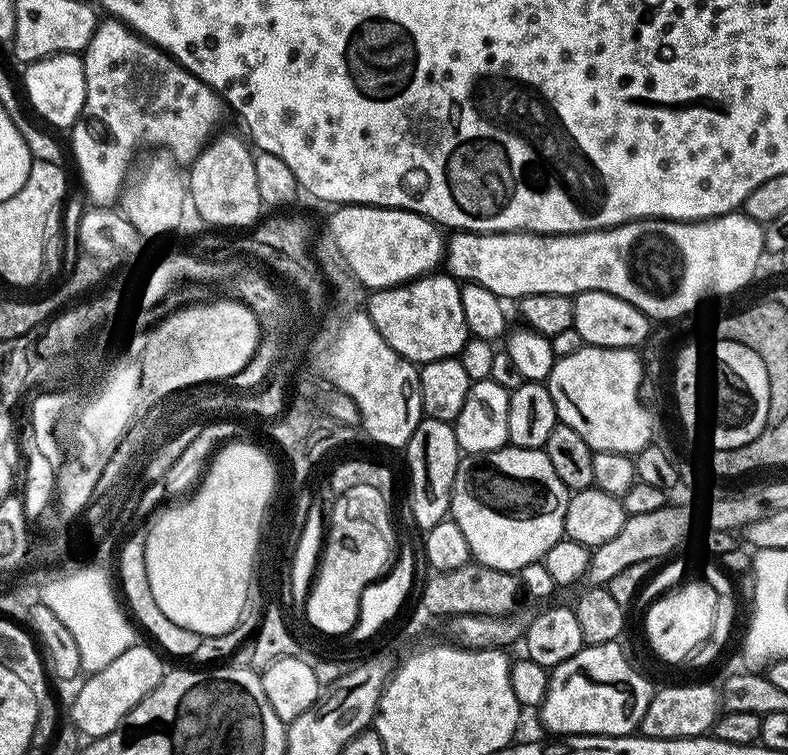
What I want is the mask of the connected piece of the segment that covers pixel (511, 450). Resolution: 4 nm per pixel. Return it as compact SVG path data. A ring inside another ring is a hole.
M505 446L497 452L461 455L452 483L451 519L466 534L473 557L479 563L503 572L519 573L530 562L543 560L544 555L564 536L564 515L570 489L554 474L550 458L539 448Z

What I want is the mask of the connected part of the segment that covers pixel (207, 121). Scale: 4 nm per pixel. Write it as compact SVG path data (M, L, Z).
M101 19L97 23L94 38L90 38L82 53L82 59L86 74L86 102L82 106L82 114L70 129L70 135L72 156L76 159L84 192L92 199L93 205L112 206L119 201L130 176L128 163L137 159L136 151L143 144L159 146L163 151L172 153L173 158L181 165L188 166L204 149L204 145L217 135L221 127L220 119L226 113L222 97L194 73L186 71L173 56L139 36L121 20Z

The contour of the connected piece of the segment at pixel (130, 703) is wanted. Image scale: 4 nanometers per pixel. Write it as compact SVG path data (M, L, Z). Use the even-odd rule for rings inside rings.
M142 642L132 644L114 662L85 679L85 684L77 690L76 697L72 700L71 723L88 738L113 732L126 718L126 714L130 714L130 710L134 710L134 706L138 706L146 694L156 689L166 671L163 659L165 657L155 647L147 648Z

